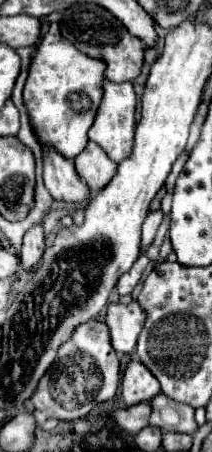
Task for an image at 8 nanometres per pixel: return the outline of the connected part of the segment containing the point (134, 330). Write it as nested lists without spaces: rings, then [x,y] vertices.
[[[137,301],[129,305],[109,305],[105,323],[109,327],[111,345],[117,353],[131,353],[137,345],[137,337],[141,333],[145,321],[145,311],[139,307]]]

